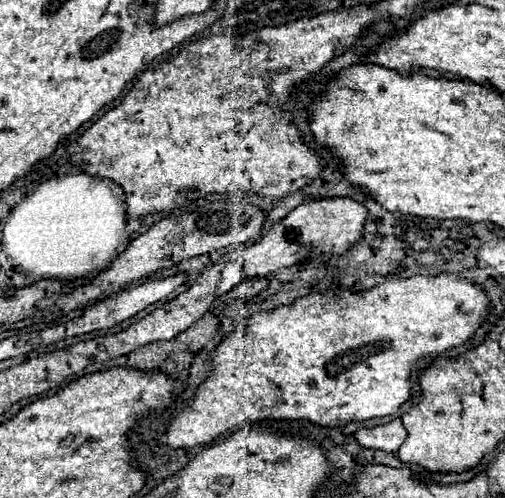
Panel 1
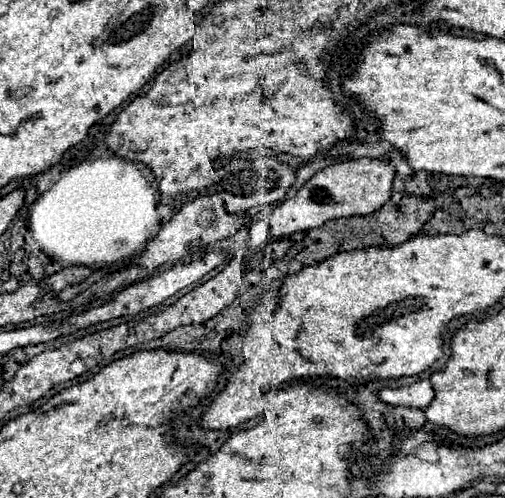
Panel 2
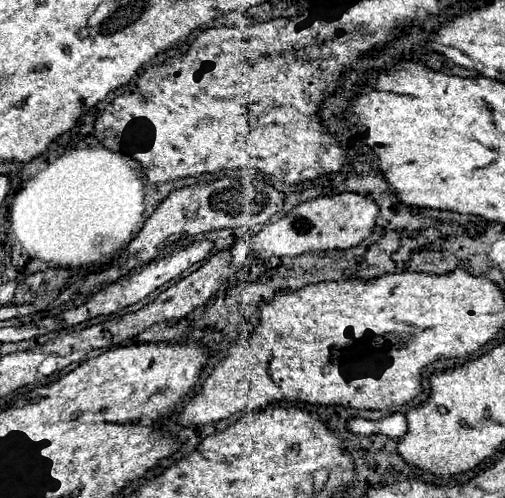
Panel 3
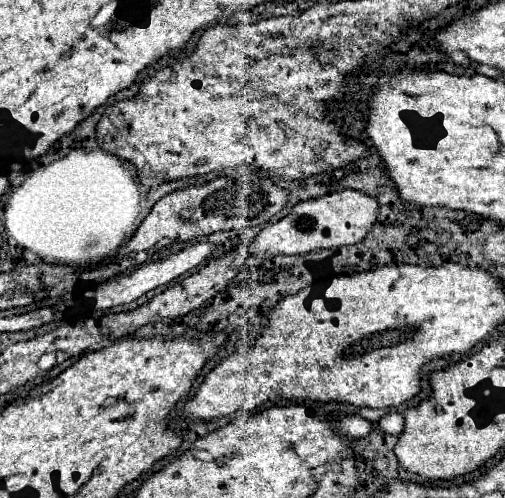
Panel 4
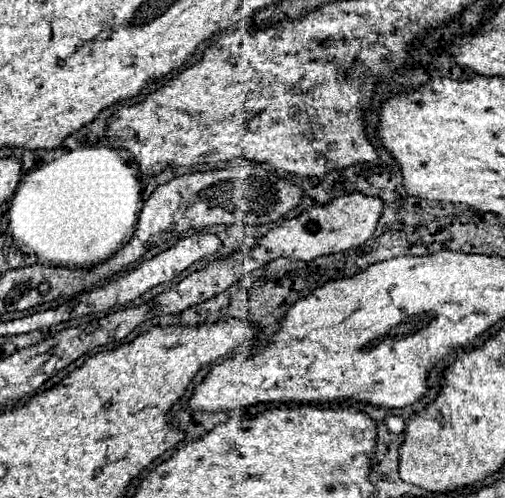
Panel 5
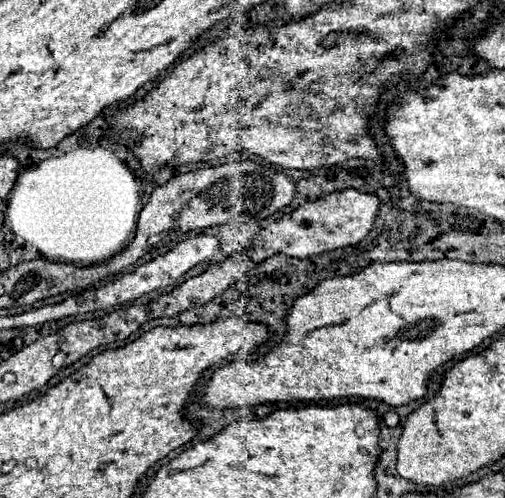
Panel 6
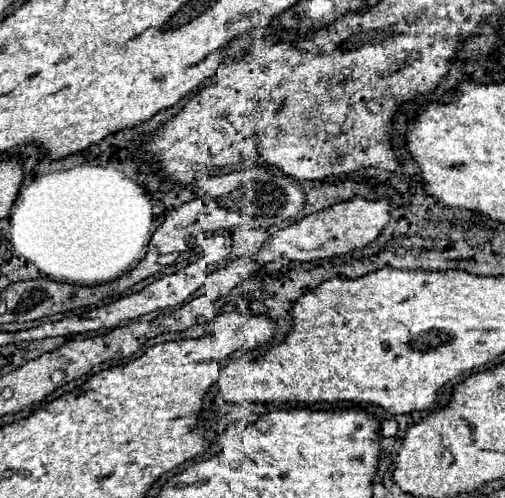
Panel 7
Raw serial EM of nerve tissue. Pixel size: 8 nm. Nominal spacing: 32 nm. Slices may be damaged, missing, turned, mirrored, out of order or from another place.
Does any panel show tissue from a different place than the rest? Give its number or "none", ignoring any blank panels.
none

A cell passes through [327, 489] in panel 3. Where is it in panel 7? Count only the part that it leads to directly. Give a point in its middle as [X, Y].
[266, 494]

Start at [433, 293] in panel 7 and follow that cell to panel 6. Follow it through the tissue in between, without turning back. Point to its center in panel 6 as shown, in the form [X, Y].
[383, 336]

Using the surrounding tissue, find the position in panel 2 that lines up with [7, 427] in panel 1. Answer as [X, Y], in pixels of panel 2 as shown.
[38, 413]

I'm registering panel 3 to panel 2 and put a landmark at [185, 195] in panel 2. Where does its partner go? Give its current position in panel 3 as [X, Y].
[171, 187]

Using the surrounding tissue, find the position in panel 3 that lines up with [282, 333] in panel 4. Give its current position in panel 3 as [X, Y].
[278, 333]

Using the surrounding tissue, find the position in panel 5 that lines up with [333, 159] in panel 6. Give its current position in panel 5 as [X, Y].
[340, 164]

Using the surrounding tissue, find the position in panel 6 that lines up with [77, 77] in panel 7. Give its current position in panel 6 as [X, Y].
[63, 67]

